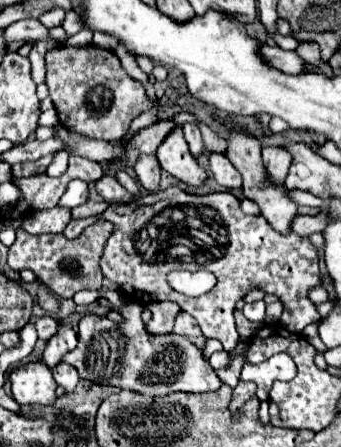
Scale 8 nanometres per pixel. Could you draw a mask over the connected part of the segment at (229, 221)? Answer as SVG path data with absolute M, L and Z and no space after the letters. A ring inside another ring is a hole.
M169 187L169 189L163 191L161 203L157 203L157 205L145 205L145 207L141 207L139 201L135 201L135 203L131 203L131 205L111 205L111 207L109 207L103 215L99 215L99 217L73 219L73 221L67 225L67 229L65 229L63 233L65 233L65 237L69 237L69 239L79 237L81 231L83 231L85 227L89 227L89 225L93 225L93 223L97 223L97 221L111 221L111 223L113 223L113 237L107 239L107 243L105 243L105 247L103 247L103 253L101 253L101 271L103 271L103 275L105 275L107 279L111 279L113 283L117 283L117 285L125 291L125 297L129 297L131 301L137 301L137 303L141 303L141 305L147 305L149 301L177 301L177 303L181 305L183 311L187 311L189 315L193 315L193 317L197 319L197 323L199 323L203 335L205 335L207 339L219 339L219 341L223 343L223 349L225 349L225 351L233 351L235 345L239 343L239 333L237 333L237 329L235 329L233 309L235 309L235 303L237 303L239 299L243 299L251 289L261 289L261 291L265 291L265 293L271 293L271 295L277 295L277 297L279 297L279 301L281 301L283 307L285 307L285 319L281 319L281 325L283 325L285 329L293 331L293 333L303 333L303 329L305 329L307 325L319 321L319 313L317 313L315 305L311 303L311 299L307 297L307 293L309 293L311 287L321 285L321 281L319 281L319 255L317 255L317 249L313 247L313 243L309 241L309 237L301 237L301 235L295 235L295 233L291 233L291 235L281 235L281 233L277 233L277 231L265 221L265 217L241 213L239 199L233 197L233 195L227 193L227 191L225 191L225 193L211 193L211 195L199 197L199 195L185 193L185 191L181 191L179 187ZM207 265L209 265L209 271L217 277L217 285L215 285L207 295L203 295L203 297L191 299L191 297L185 297L185 295L181 295L181 293L175 293L175 291L167 285L167 281L165 281L167 273L169 273L171 269L175 269L175 267L183 267L183 269L185 269L185 267L187 267L187 269L205 269Z

